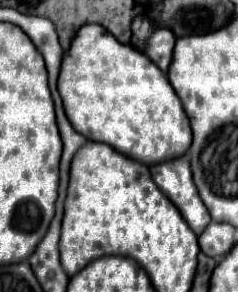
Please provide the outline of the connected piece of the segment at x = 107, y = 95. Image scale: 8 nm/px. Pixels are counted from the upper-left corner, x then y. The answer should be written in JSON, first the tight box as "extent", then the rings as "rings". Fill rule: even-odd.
{"extent":[57,23,191,165],"rings":[[[95,23],[83,25],[75,33],[69,51],[65,51],[63,55],[57,89],[63,99],[65,115],[77,133],[81,133],[89,141],[107,143],[115,147],[115,151],[135,161],[155,165],[173,157],[181,157],[191,145],[189,119],[165,73],[161,73],[159,67],[155,67],[155,63],[151,63],[135,47],[119,43],[105,27],[99,27]]]}

